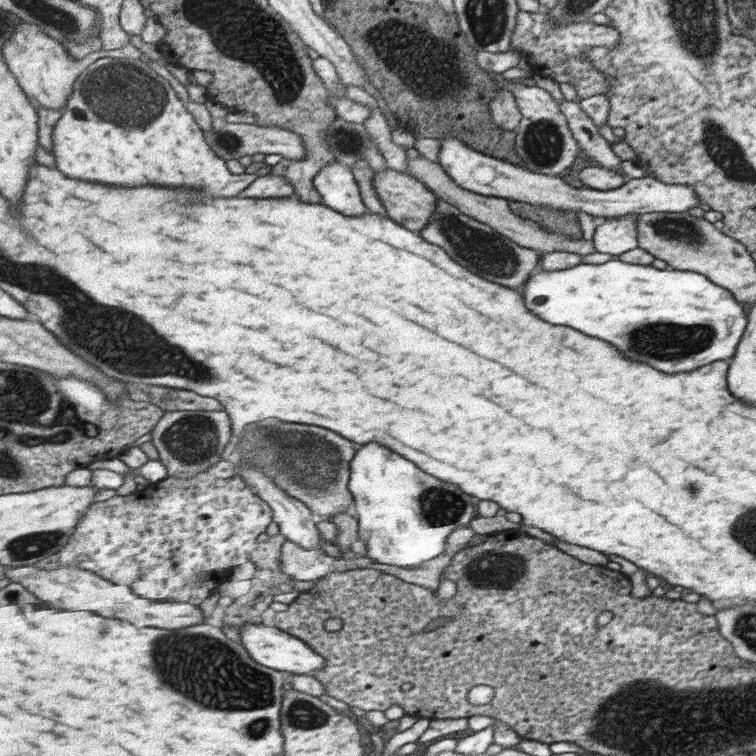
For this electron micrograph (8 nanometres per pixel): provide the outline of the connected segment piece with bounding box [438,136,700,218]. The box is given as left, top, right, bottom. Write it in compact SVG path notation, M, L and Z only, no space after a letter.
M445 136L440 141L438 151L439 165L448 176L464 190L484 195L502 197L529 205L544 205L570 212L586 212L594 216L612 218L625 214L646 214L665 212L686 212L700 206L699 198L693 188L683 184L666 184L655 177L646 175L631 179L614 190L594 190L582 187L576 189L568 185L560 175L543 175L476 151L453 136Z

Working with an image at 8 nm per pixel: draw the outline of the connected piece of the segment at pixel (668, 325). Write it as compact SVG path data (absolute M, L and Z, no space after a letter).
M610 259L603 264L580 263L566 270L536 269L524 282L521 292L526 298L526 306L530 306L530 310L534 310L534 314L538 314L542 320L602 338L612 346L618 346L626 358L650 364L668 374L690 372L716 360L730 362L736 353L736 346L741 343L744 328L748 328L749 316L744 314L742 304L734 299L732 293L716 286L716 283L712 284L705 275L688 270L658 269L652 265L628 264Z

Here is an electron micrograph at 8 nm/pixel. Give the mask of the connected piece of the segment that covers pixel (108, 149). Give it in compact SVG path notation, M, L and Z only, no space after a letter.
M106 56L90 65L82 73L69 105L55 128L56 166L66 175L92 182L104 182L114 186L192 186L202 188L208 196L232 198L238 192L243 193L257 173L232 174L226 159L213 149L205 131L196 117L172 88L172 84L160 76L149 60L114 58Z

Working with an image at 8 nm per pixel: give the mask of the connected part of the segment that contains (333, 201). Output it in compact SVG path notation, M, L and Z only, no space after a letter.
M337 158L324 165L315 185L322 203L340 214L357 217L368 212L353 172Z

